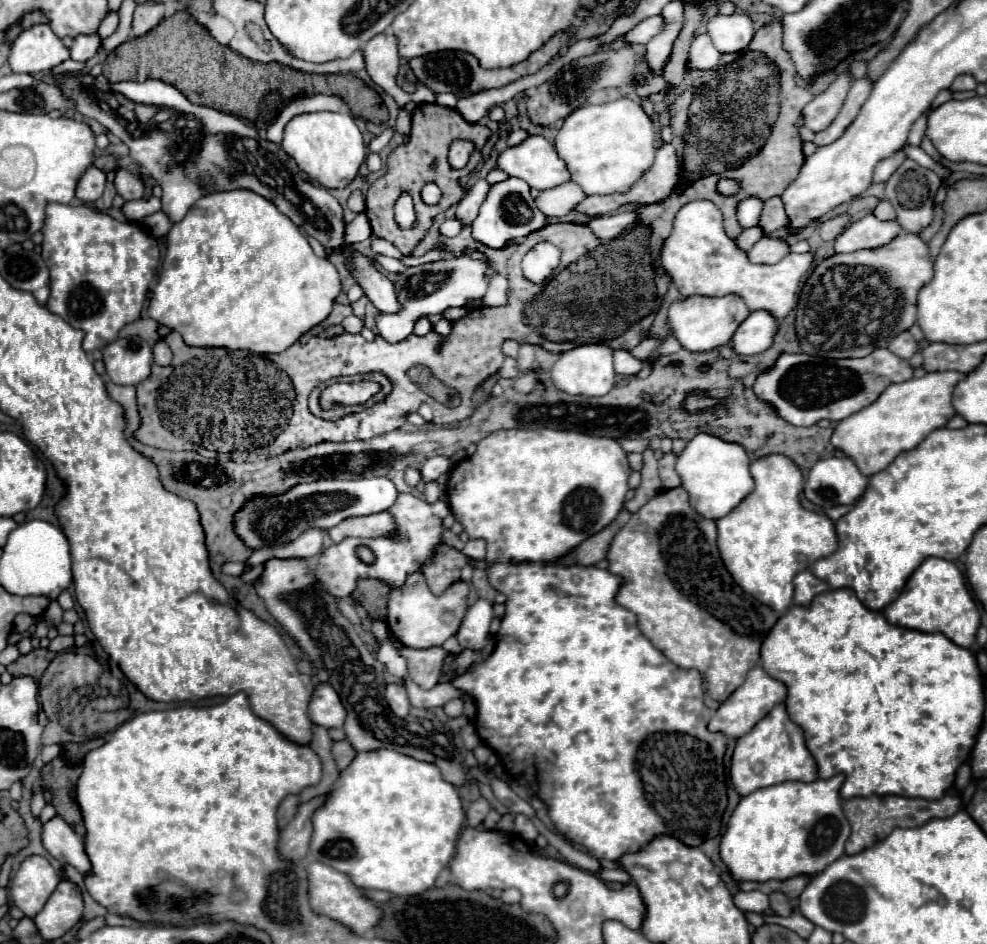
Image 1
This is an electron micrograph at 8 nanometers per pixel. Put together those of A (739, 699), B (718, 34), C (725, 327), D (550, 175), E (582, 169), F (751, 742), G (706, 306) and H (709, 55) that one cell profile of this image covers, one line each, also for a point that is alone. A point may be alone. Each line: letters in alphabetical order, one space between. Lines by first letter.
A
B
C G
D
E
F
H

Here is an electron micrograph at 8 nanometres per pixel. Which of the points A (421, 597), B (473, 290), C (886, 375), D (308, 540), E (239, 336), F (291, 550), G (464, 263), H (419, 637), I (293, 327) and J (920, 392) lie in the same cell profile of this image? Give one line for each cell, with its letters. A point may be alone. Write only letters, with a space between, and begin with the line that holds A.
A H
B G
C
D F
E I
J

